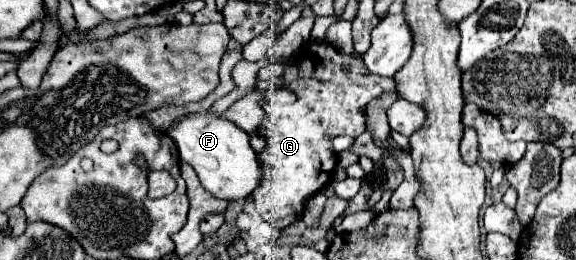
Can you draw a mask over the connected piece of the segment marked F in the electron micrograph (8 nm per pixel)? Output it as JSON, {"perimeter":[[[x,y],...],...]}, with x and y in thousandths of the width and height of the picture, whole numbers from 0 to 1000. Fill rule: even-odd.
{"perimeter":[[[366,435],[321,442],[318,465],[300,504],[293,504],[293,519],[311,573],[314,619],[328,627],[339,650],[349,712],[377,765],[391,773],[422,765],[432,742],[439,742],[439,727],[457,696],[457,681],[470,677],[467,658],[457,665],[450,604],[432,550],[432,519],[401,465],[384,458],[380,442]]]}

